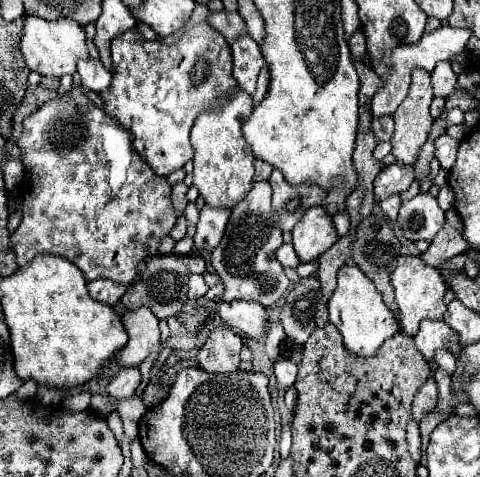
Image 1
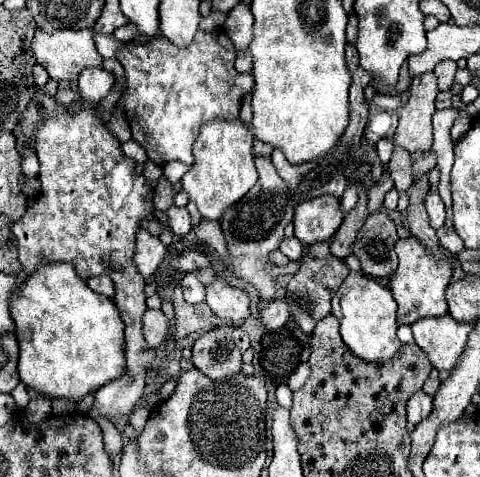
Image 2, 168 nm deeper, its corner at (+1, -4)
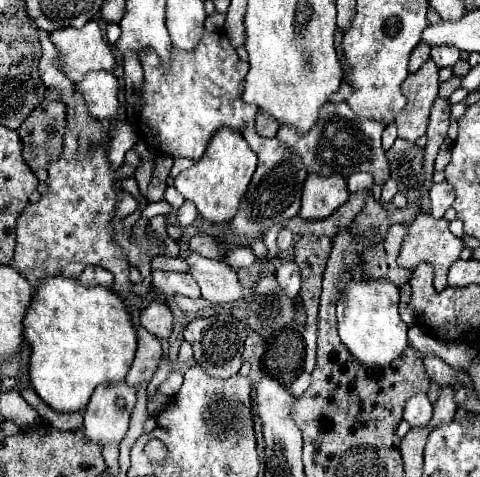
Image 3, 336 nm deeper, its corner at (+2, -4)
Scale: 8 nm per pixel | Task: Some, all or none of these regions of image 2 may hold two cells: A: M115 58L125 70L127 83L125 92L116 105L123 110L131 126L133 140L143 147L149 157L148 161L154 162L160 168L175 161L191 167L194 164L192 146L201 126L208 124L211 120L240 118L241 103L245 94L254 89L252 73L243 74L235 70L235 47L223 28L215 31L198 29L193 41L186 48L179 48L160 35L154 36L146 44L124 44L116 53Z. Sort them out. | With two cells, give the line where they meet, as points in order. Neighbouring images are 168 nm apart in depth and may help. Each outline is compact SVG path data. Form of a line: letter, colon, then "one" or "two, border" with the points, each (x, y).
A: one

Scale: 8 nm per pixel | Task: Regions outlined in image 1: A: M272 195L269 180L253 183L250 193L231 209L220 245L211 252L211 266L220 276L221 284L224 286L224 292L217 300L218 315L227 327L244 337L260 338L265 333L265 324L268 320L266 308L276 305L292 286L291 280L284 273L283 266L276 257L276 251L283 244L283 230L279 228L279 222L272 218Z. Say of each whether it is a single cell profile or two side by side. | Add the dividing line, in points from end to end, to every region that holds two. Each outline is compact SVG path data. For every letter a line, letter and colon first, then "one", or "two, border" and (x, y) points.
A: two, border (220, 299), (254, 300), (266, 307)

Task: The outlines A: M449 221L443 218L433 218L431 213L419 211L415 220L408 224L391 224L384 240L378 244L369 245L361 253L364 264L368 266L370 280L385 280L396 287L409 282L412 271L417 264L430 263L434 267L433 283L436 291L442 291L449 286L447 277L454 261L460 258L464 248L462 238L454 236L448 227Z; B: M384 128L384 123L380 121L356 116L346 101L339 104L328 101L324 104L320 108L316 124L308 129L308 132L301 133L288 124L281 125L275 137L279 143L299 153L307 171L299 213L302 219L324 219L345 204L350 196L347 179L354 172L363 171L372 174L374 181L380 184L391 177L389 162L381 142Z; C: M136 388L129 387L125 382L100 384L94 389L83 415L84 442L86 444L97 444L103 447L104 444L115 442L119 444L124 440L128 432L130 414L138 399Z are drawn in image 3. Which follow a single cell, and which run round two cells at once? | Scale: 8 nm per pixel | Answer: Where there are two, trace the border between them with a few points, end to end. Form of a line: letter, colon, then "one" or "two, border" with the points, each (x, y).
A: two, border (409, 225), (399, 247), (396, 261), (411, 271)
B: two, border (307, 175), (313, 172), (321, 175), (339, 173), (347, 178)
C: one

